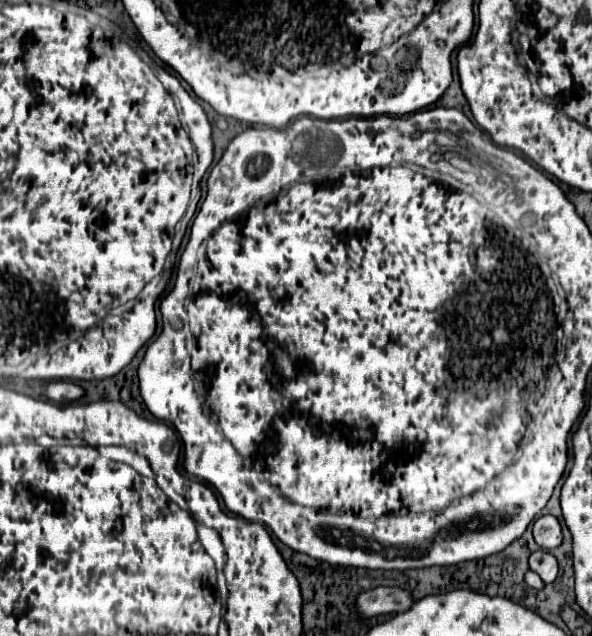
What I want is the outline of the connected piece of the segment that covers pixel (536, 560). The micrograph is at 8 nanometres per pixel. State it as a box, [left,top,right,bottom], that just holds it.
[529,550,559,584]

